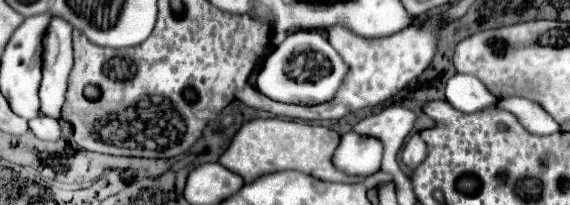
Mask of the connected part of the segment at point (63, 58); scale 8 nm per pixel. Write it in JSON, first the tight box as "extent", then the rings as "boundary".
{"extent":[40,17,72,119],"boundary":[[[54,17],[44,37],[40,111],[54,119],[60,117],[66,81],[72,69],[72,31],[68,21]]]}

